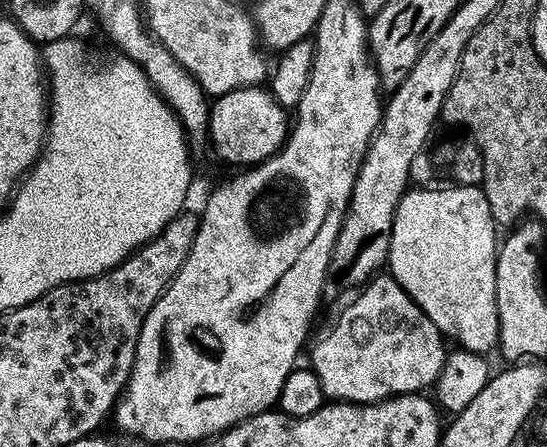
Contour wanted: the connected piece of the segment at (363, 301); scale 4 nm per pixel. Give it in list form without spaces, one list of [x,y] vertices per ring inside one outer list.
[[[376,274],[362,285],[354,293],[355,301],[352,304],[347,304],[339,312],[339,317],[331,324],[331,329],[328,330],[324,336],[319,336],[310,345],[311,348],[311,361],[309,367],[312,372],[317,374],[317,378],[321,382],[321,390],[324,397],[331,402],[342,402],[344,404],[376,404],[382,400],[388,400],[391,396],[400,396],[401,394],[409,394],[410,392],[422,393],[427,390],[427,387],[434,385],[438,381],[443,363],[447,361],[447,353],[449,351],[448,345],[445,346],[445,337],[442,332],[439,332],[437,326],[430,321],[430,319],[422,312],[422,310],[415,304],[413,298],[402,288],[401,285],[395,281],[394,277],[390,274]]]

